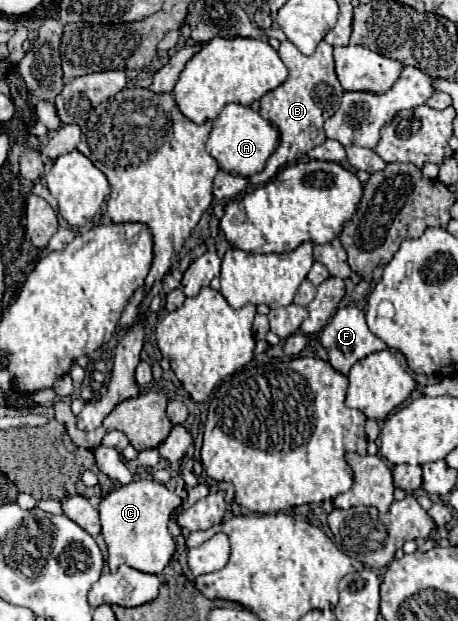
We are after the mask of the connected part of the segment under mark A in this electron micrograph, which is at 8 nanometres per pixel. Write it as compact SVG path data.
M227 104L221 114L213 120L213 130L207 140L207 152L217 160L221 170L229 174L243 174L249 178L265 168L265 162L279 146L279 132L277 128L265 120L259 112L251 110L249 106L241 104Z

